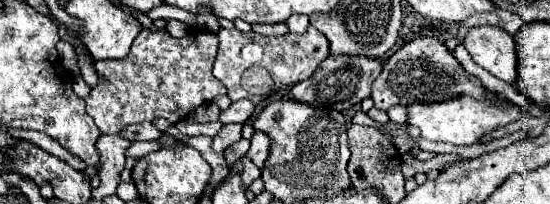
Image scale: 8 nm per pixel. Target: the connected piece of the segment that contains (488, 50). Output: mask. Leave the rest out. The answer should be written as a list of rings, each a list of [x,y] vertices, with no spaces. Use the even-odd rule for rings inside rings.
[[[472,27],[466,33],[464,47],[482,69],[506,83],[516,83],[518,49],[512,35],[496,27]]]

